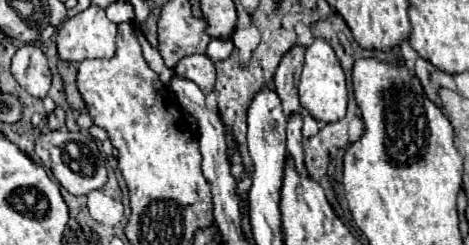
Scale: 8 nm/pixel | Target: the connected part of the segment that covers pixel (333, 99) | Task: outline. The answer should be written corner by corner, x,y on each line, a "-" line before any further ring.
316,38
306,48
306,62
304,62
298,90
300,90
300,104
310,112
312,118
322,120
322,122
338,122
344,118
346,104
348,104
346,76
342,72
342,66
340,66
332,46
326,40

